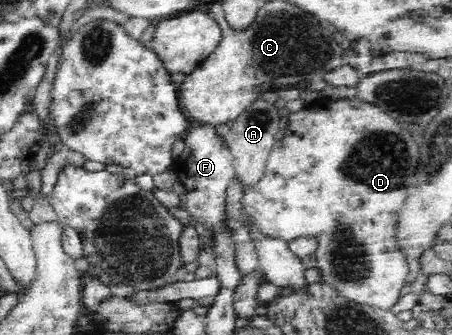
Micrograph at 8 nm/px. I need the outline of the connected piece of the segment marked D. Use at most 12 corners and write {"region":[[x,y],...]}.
{"region":[[360,100],[287,115],[241,214],[316,235],[322,279],[389,310],[419,162]]}

